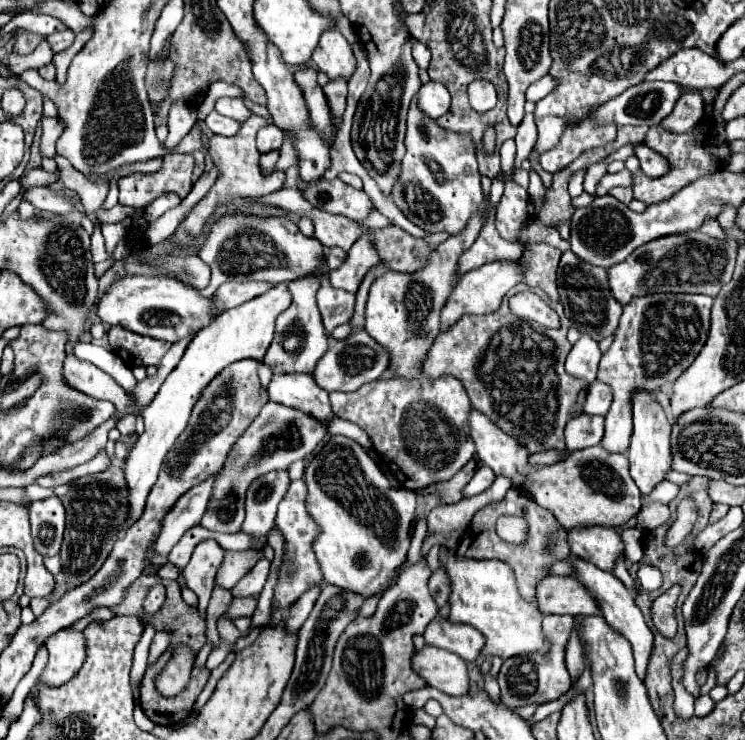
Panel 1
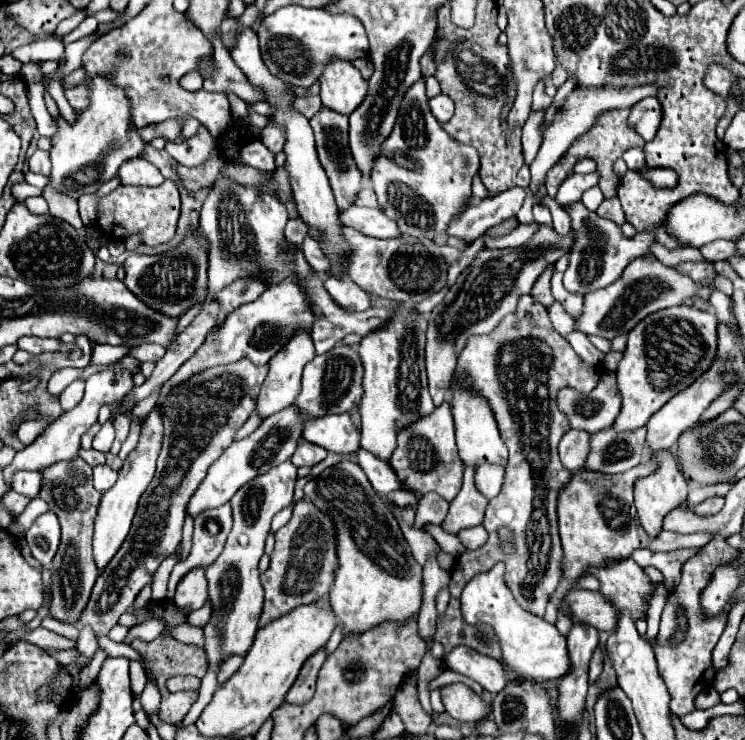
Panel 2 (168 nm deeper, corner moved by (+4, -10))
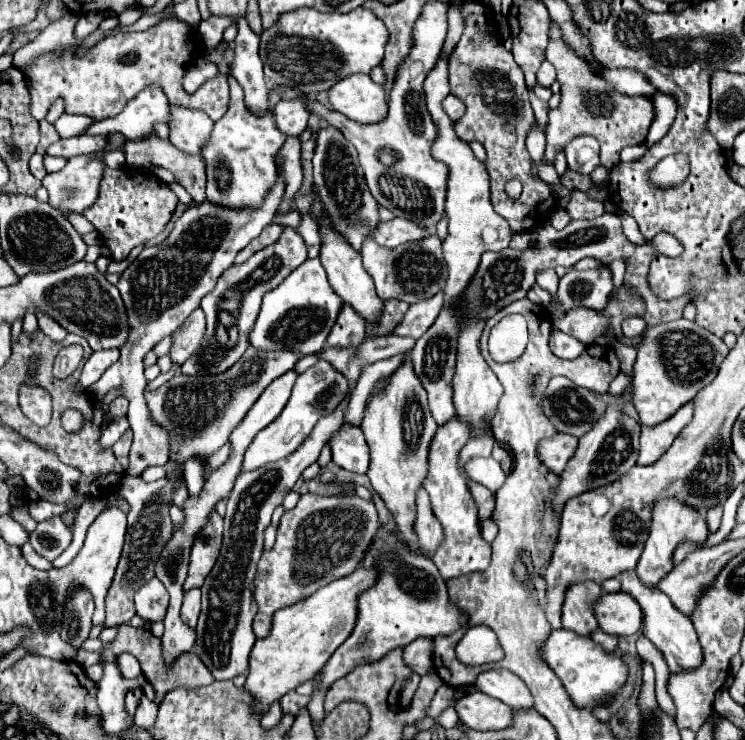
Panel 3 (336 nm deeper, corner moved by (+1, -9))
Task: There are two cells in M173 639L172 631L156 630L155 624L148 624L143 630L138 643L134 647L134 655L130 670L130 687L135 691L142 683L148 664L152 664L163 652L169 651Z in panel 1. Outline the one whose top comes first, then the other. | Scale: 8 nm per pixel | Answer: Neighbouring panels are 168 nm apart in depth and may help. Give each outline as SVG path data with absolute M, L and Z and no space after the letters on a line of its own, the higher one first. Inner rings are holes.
M148 624L143 630L138 643L134 647L134 655L130 670L130 687L135 691L139 684L142 683L146 668L148 667L148 657L153 637L156 633L156 625Z
M160 629L156 630L156 633L153 637L153 642L150 646L148 664L152 664L159 658L163 652L169 651L171 648L170 643L173 639L172 631L168 631L168 629Z

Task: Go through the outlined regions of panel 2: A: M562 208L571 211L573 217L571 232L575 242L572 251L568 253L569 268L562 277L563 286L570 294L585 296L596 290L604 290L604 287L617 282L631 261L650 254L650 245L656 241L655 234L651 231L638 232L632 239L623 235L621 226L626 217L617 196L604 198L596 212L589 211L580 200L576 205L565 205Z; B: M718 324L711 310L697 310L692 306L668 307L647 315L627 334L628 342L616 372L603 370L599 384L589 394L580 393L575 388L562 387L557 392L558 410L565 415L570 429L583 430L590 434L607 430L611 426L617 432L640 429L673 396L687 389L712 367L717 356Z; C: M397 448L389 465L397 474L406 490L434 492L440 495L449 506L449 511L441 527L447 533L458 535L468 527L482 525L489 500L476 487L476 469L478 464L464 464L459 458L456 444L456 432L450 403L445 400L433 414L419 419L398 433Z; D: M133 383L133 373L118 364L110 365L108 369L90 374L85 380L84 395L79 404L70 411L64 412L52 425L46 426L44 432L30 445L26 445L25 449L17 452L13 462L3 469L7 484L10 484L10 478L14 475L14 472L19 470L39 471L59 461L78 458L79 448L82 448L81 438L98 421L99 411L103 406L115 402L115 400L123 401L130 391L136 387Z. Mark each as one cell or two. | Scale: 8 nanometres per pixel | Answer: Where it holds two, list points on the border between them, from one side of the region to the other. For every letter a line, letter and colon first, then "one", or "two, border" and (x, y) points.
A: two, border (595, 212), (604, 218), (609, 218), (620, 226)
B: two, border (616, 372), (616, 385), (621, 395), (621, 406), (619, 414), (612, 425)
C: two, border (464, 464), (461, 467), (461, 486), (449, 503)
D: one

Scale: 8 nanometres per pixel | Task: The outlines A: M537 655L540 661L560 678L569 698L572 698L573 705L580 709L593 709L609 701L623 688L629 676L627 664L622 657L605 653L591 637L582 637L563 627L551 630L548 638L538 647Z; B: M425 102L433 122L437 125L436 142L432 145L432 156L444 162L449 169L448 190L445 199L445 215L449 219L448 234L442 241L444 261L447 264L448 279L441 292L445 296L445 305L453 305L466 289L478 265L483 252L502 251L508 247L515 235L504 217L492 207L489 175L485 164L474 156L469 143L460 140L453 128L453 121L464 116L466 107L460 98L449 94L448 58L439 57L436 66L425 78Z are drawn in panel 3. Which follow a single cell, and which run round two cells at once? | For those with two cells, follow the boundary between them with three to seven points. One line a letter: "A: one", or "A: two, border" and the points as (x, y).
A: one
B: two, border (449, 95), (441, 102), (441, 107), (453, 120)

